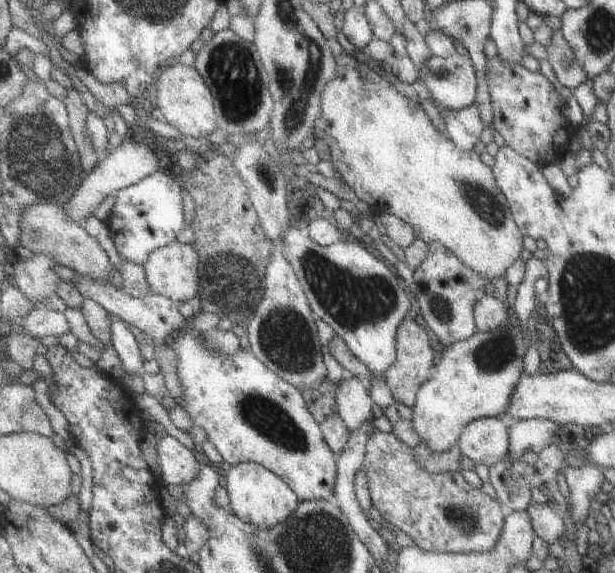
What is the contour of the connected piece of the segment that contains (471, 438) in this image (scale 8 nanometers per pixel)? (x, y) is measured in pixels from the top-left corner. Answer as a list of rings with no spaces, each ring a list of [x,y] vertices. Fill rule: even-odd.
[[[498,416],[478,418],[464,426],[455,444],[461,456],[488,467],[506,458],[508,428]]]

